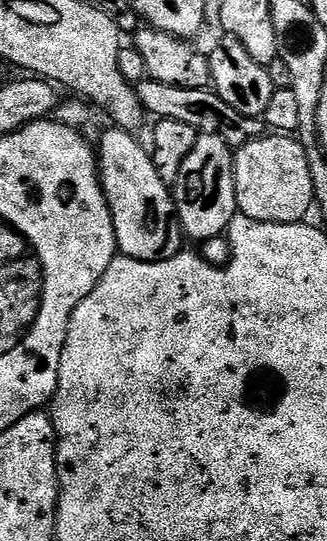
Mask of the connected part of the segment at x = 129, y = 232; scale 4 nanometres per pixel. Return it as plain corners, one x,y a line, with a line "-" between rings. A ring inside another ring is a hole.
111,127
99,136
97,140
97,167
107,195
107,205
115,227
115,243
122,255
140,260
141,262
157,262
178,256
185,248
183,227
175,215
175,198
172,189
161,182
161,174
157,174
157,166
153,162
150,151
143,148
134,139
132,133
124,132
122,128

